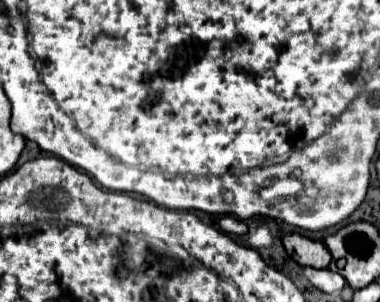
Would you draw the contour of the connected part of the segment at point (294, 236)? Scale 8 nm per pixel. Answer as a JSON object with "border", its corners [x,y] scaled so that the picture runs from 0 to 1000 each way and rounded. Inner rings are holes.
{"border":[[[758,772],[758,778],[742,785],[742,798],[747,798],[758,844],[779,871],[837,884],[837,891],[863,884],[868,838],[863,838],[863,825],[847,798],[826,798],[816,785],[800,785],[800,778],[784,778],[784,772]]]}

